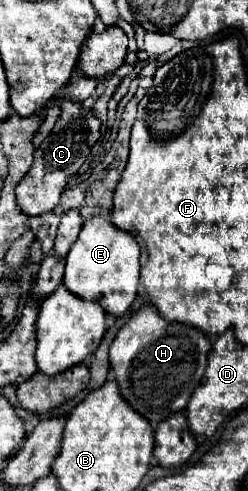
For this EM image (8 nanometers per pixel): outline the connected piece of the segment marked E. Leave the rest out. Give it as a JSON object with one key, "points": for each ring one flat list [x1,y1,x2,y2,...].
{"points":[[105,217,85,219,77,241,67,255,63,285,69,293,85,301,97,301,105,313,123,317,135,301,139,287,139,245]]}

